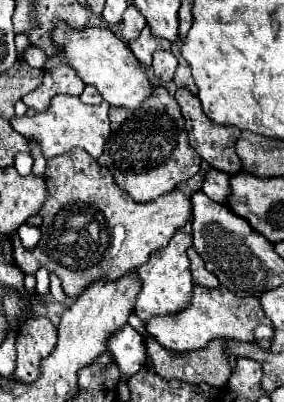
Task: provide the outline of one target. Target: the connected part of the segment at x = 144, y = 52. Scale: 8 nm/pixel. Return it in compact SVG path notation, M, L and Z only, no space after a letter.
M146 27L136 41L130 41L130 43L128 43L128 47L132 49L132 53L138 57L138 61L140 61L142 65L150 67L150 65L152 65L152 53L154 53L156 49L170 49L170 43L168 43L166 39L154 37L154 35L150 33L150 29Z

